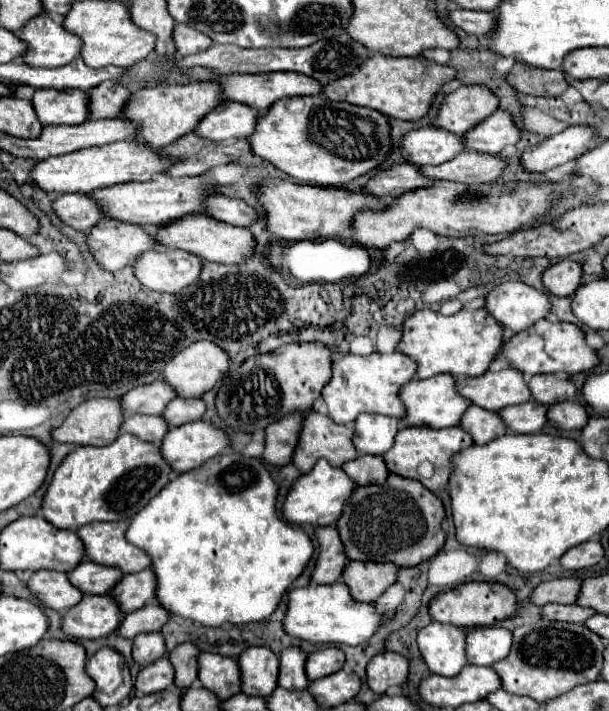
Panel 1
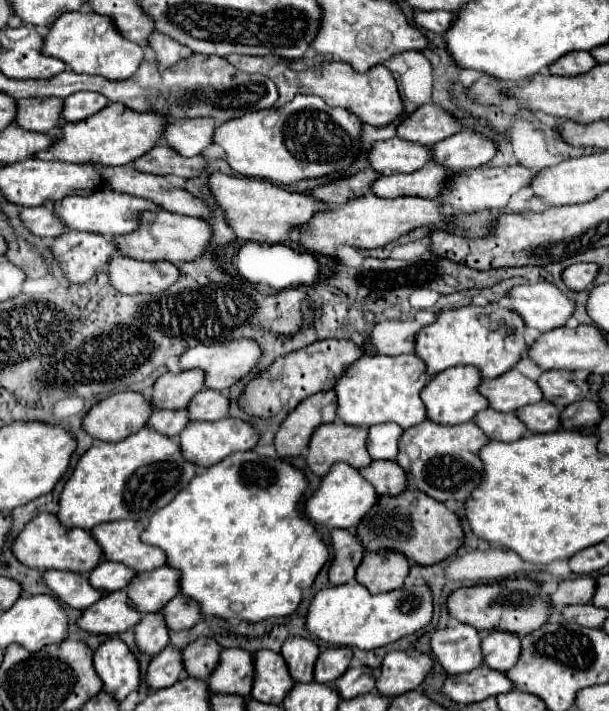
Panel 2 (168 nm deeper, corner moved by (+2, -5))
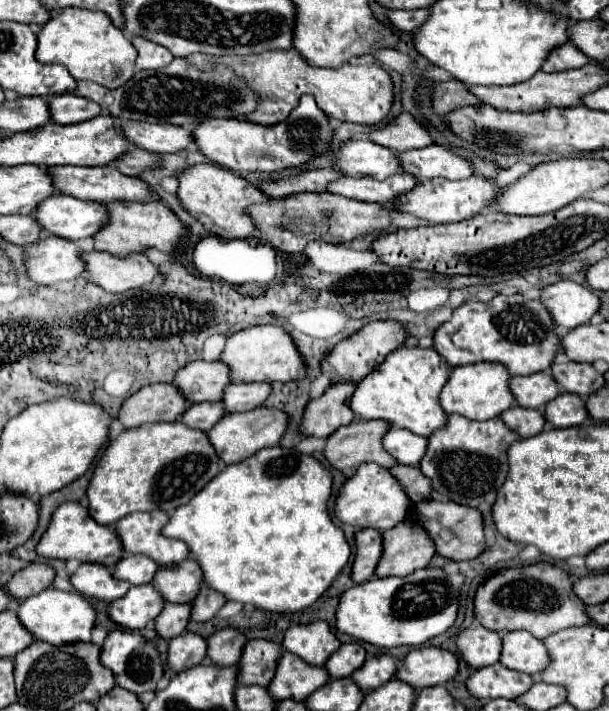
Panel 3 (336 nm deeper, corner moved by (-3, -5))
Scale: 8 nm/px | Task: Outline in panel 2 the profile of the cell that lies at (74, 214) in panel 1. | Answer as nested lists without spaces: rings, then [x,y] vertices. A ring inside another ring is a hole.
[[[37,206],[37,208],[23,208],[21,210],[23,224],[41,238],[57,238],[65,230],[69,230],[65,224],[61,224],[59,216],[49,206]]]

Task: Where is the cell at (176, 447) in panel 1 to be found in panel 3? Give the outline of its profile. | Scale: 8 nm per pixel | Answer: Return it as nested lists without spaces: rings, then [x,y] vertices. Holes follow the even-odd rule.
[[[260,406],[256,410],[250,412],[242,412],[242,414],[226,414],[210,432],[210,442],[214,442],[214,448],[218,452],[218,456],[226,462],[226,464],[234,464],[234,462],[242,462],[248,456],[256,454],[262,448],[268,446],[276,446],[280,442],[280,438],[284,436],[288,428],[288,414],[278,410],[278,408],[266,408]]]

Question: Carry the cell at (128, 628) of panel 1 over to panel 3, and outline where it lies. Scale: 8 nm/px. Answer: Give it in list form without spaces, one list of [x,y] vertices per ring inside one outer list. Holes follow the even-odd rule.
[[[202,586],[200,594],[194,600],[192,608],[192,620],[206,622],[216,616],[216,612],[226,604],[226,596],[220,596],[220,592],[212,590],[210,586]]]

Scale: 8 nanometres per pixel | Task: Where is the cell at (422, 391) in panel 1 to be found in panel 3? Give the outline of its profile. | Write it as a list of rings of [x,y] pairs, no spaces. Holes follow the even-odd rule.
[[[476,362],[476,364],[456,366],[456,368],[452,368],[452,376],[440,394],[440,404],[446,414],[456,412],[456,414],[462,414],[462,416],[474,418],[474,420],[496,418],[504,410],[508,410],[516,404],[512,390],[510,390],[510,378],[512,378],[512,374],[508,372],[508,368],[498,362]]]

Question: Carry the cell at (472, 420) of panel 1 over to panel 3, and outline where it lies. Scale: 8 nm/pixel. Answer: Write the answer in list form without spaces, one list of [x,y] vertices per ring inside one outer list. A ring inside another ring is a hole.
[[[514,406],[514,408],[506,410],[506,412],[502,412],[500,418],[506,422],[506,426],[510,430],[518,432],[522,438],[536,436],[546,426],[546,418],[544,418],[544,414],[540,410],[522,408],[522,406]]]

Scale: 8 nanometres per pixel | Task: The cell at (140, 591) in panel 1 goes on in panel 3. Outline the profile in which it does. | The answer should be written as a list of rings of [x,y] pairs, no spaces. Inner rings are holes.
[[[184,560],[180,564],[162,566],[152,584],[158,588],[158,592],[174,604],[192,602],[202,586],[202,570],[194,560]]]

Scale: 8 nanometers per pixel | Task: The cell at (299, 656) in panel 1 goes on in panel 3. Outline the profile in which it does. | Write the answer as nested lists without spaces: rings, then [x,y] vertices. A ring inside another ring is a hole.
[[[314,620],[310,624],[296,624],[286,630],[284,648],[294,652],[302,660],[314,666],[324,666],[332,652],[338,650],[340,640],[330,630],[330,624],[324,620]]]

